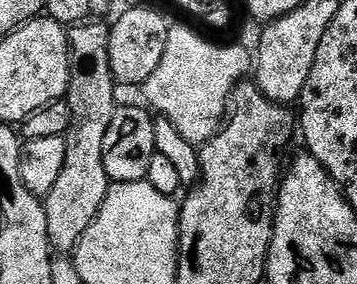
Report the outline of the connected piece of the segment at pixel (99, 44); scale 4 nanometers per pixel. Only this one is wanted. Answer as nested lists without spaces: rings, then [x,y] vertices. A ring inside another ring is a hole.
[[[93,18],[88,22],[74,24],[69,33],[69,91],[63,99],[71,106],[71,126],[66,130],[64,138],[67,142],[67,162],[63,162],[63,170],[52,188],[51,194],[44,197],[47,214],[47,234],[49,243],[58,253],[69,254],[76,249],[83,234],[93,225],[103,202],[109,193],[111,183],[107,170],[103,166],[103,138],[107,138],[107,130],[111,130],[111,118],[117,112],[119,101],[117,91],[119,85],[111,74],[111,58],[109,57],[109,29],[104,19]]]

